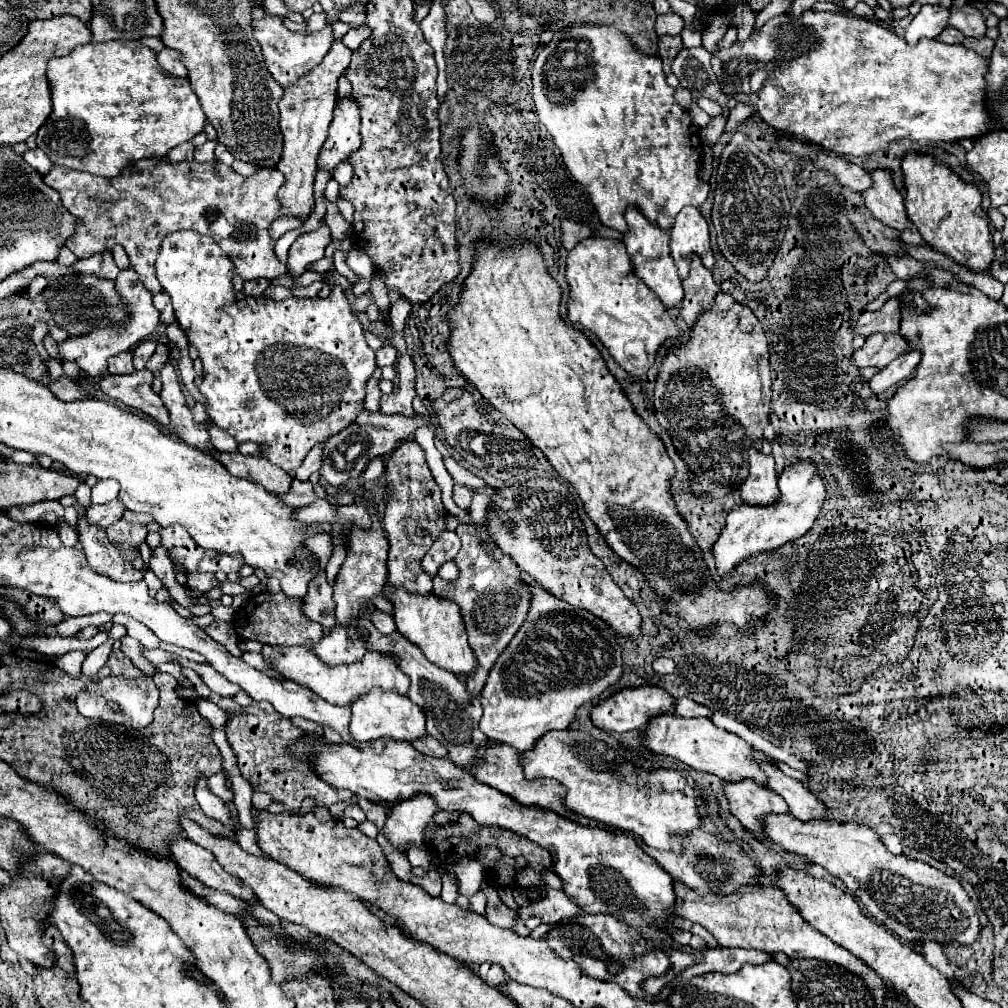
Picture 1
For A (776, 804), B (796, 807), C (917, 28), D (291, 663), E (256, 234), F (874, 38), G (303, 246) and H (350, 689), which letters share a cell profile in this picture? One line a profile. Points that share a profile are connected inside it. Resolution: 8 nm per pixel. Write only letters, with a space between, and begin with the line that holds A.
A
B
C
D H
E
F
G

